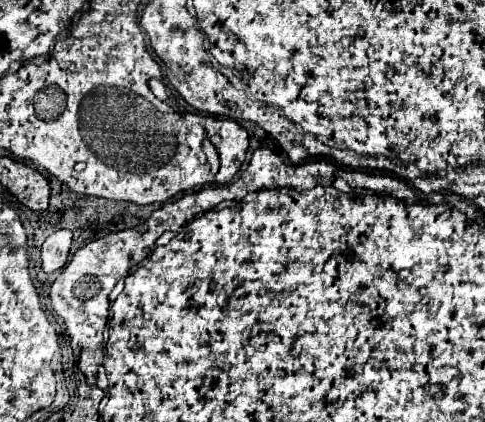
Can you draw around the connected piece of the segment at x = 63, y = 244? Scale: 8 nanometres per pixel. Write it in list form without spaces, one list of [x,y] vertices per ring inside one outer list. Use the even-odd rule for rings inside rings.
[[[58,230],[52,236],[48,236],[46,242],[42,244],[42,270],[48,274],[60,270],[68,260],[70,244],[72,244],[70,230]]]

